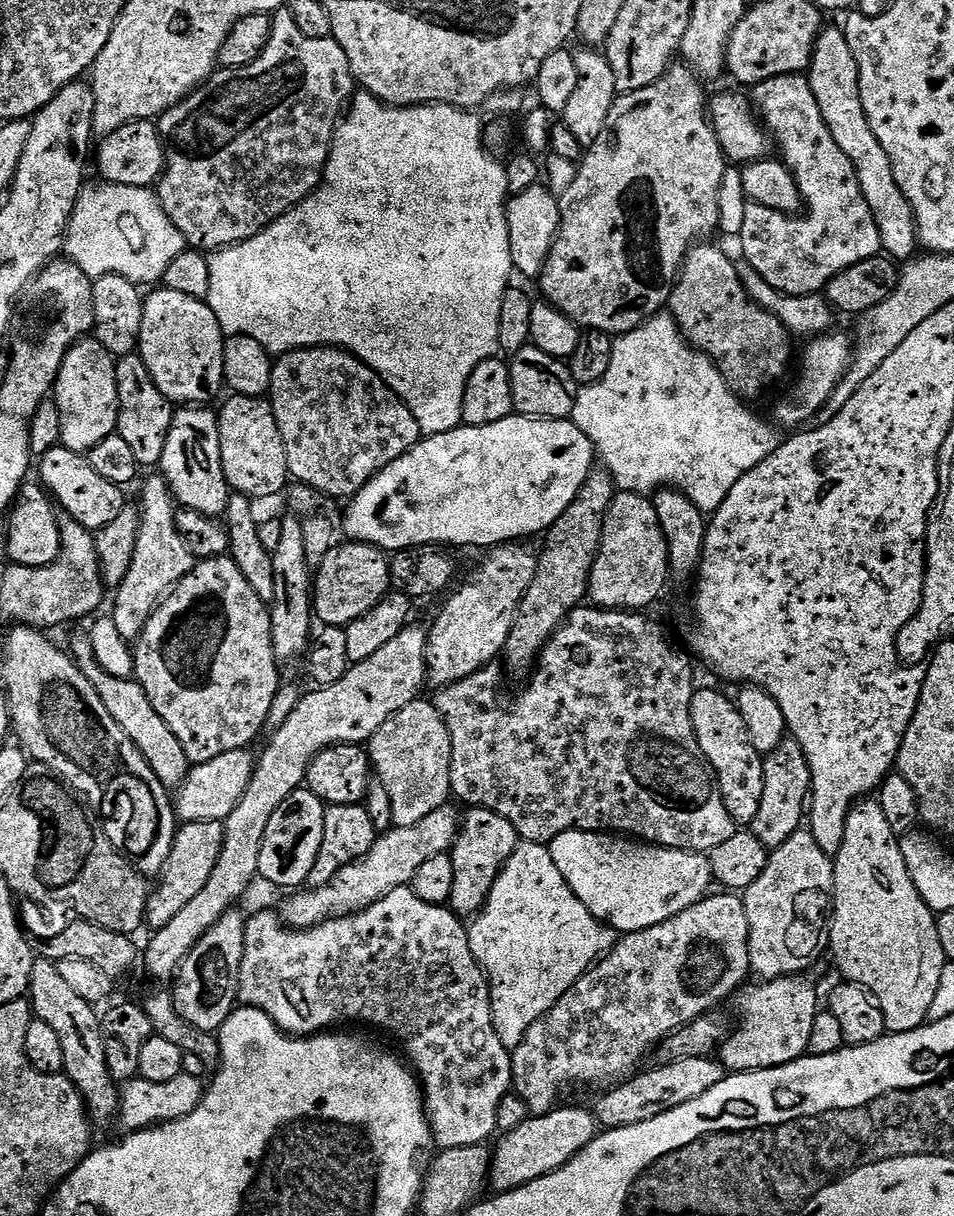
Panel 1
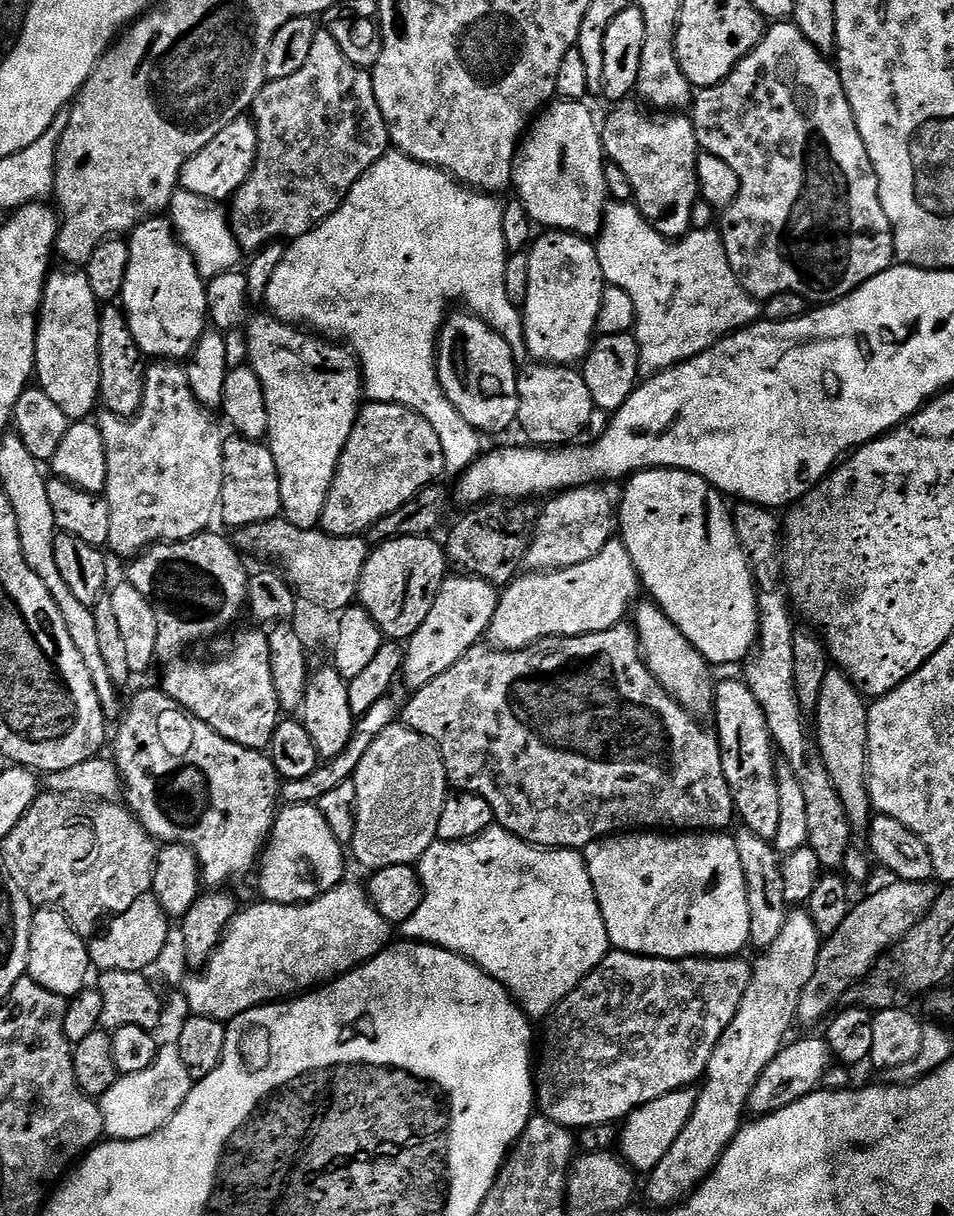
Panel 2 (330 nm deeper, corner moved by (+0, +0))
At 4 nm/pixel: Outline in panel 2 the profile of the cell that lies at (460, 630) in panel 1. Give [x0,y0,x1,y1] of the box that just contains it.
[526,486,618,573]

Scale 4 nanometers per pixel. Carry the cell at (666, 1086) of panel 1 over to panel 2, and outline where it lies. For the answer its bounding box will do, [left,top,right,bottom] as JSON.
[748,1036,834,1114]

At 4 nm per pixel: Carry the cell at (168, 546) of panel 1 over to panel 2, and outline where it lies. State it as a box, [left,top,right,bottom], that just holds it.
[98,362,224,558]

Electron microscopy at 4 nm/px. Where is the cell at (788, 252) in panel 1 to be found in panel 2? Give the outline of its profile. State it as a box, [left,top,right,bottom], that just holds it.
[690,22,896,302]

